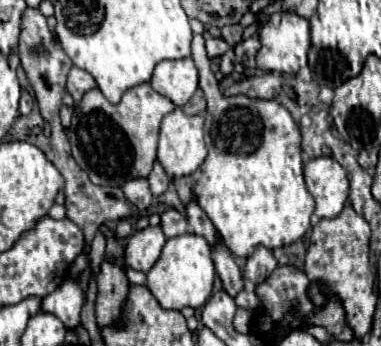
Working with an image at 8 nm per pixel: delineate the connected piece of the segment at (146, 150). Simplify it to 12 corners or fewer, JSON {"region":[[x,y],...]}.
{"region":[[150,83],[90,89],[68,139],[96,185],[148,177],[174,103]]}

